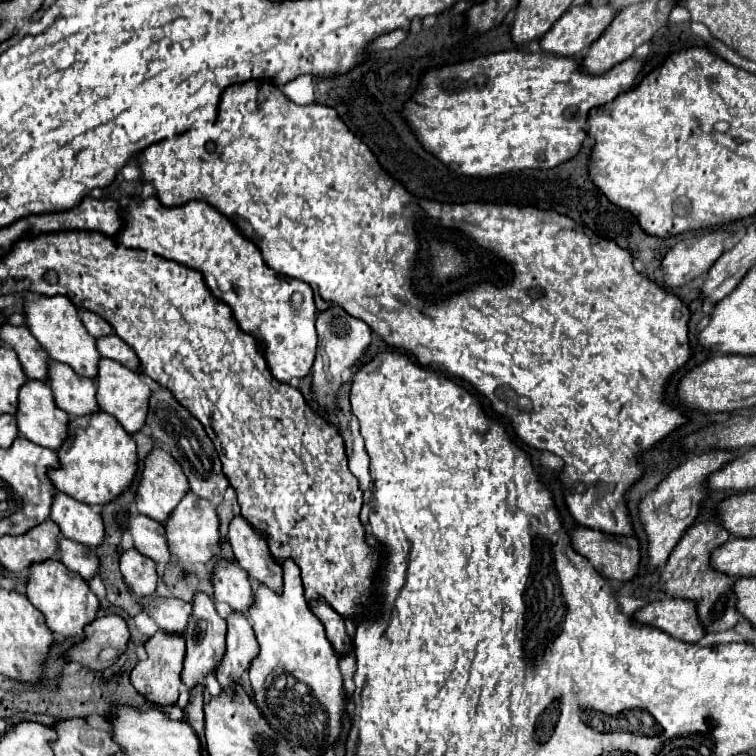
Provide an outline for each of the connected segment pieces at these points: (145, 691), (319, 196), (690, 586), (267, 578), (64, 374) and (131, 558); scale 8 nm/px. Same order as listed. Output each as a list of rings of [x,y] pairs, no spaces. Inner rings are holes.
[[[156,633],[146,643],[148,657],[144,661],[138,661],[134,667],[130,679],[134,689],[152,705],[158,705],[162,709],[176,705],[178,701],[178,689],[180,689],[180,669],[186,653],[186,641],[184,637],[172,637],[170,633]]]
[[[248,81],[248,83],[232,85],[232,87],[228,87],[222,93],[220,103],[218,103],[218,117],[214,121],[214,127],[210,129],[210,133],[204,139],[194,139],[205,135],[208,125],[209,123],[200,128],[190,129],[189,135],[178,135],[174,139],[166,139],[166,141],[154,143],[148,149],[144,149],[142,153],[138,153],[136,161],[138,161],[140,173],[142,173],[140,179],[144,183],[150,183],[156,189],[156,197],[166,207],[184,205],[184,203],[188,203],[192,199],[200,199],[200,201],[210,203],[214,209],[224,213],[230,221],[234,221],[244,235],[248,235],[254,243],[258,243],[258,247],[260,247],[260,251],[264,255],[264,261],[276,273],[292,277],[292,279],[306,281],[310,287],[316,285],[320,297],[326,303],[332,305],[326,311],[320,311],[318,317],[316,317],[318,353],[316,353],[316,361],[314,361],[314,367],[312,367],[312,379],[314,379],[312,381],[312,391],[314,391],[314,399],[322,407],[332,409],[336,405],[336,391],[342,385],[342,377],[364,355],[366,347],[370,345],[372,331],[374,331],[388,345],[404,349],[404,351],[410,351],[420,361],[422,367],[432,369],[436,373],[444,373],[448,377],[456,377],[456,379],[468,381],[470,385],[474,385],[484,397],[490,399],[492,407],[500,415],[510,419],[516,435],[524,443],[528,443],[530,447],[536,447],[536,449],[542,449],[542,451],[550,451],[550,453],[562,457],[564,459],[564,468],[560,474],[560,482],[562,481],[564,487],[566,487],[566,505],[568,505],[572,517],[582,527],[590,527],[590,529],[596,529],[596,531],[602,531],[602,533],[620,533],[624,537],[634,537],[634,527],[632,527],[632,521],[630,521],[630,513],[626,509],[624,495],[628,493],[628,489],[636,481],[642,479],[642,473],[644,473],[642,455],[646,451],[650,451],[656,443],[666,439],[672,431],[676,431],[678,427],[682,427],[688,421],[688,417],[680,409],[676,409],[674,405],[670,405],[666,401],[666,385],[668,385],[670,377],[680,367],[684,367],[686,361],[692,357],[692,347],[690,347],[690,341],[688,341],[690,309],[688,309],[688,305],[682,303],[680,297],[660,289],[648,277],[640,275],[632,267],[632,255],[626,249],[618,247],[614,241],[598,237],[598,253],[596,253],[596,237],[584,225],[580,225],[580,223],[576,223],[576,221],[572,221],[566,215],[560,215],[556,211],[542,211],[542,209],[536,209],[536,207],[516,207],[516,205],[494,205],[494,203],[464,203],[464,205],[434,203],[434,207],[436,207],[436,225],[452,227],[452,229],[462,231],[466,237],[476,241],[482,249],[486,249],[492,255],[496,255],[498,259],[502,259],[514,271],[514,277],[512,277],[512,281],[508,281],[502,287],[496,287],[492,283],[482,283],[482,285],[476,285],[476,287],[472,287],[472,289],[468,289],[468,291],[464,291],[460,295],[454,295],[454,297],[450,297],[450,299],[446,299],[442,303],[432,303],[430,305],[430,303],[426,303],[422,297],[418,297],[412,291],[412,281],[410,281],[410,273],[416,267],[416,255],[418,255],[416,221],[426,217],[426,213],[422,209],[418,209],[418,207],[426,207],[426,201],[412,197],[400,183],[396,183],[378,165],[378,161],[372,155],[372,151],[358,137],[354,137],[350,133],[350,129],[342,123],[342,119],[338,117],[338,113],[332,107],[318,105],[318,103],[310,103],[310,105],[300,107],[300,105],[292,103],[280,91],[280,87],[276,87],[272,81]],[[558,381],[560,383],[578,383],[580,385],[580,393],[576,393],[576,385],[568,385],[568,389],[560,389]]]
[[[702,521],[690,527],[684,537],[678,541],[676,551],[668,557],[668,565],[662,571],[664,585],[662,589],[670,597],[684,597],[698,603],[698,617],[708,633],[718,633],[724,629],[730,629],[738,623],[740,613],[736,609],[736,595],[734,595],[734,583],[740,577],[728,577],[726,573],[718,573],[710,565],[712,549],[718,549],[730,539],[730,533],[716,521]]]
[[[242,515],[234,517],[230,523],[228,541],[234,549],[234,557],[238,565],[258,581],[260,585],[266,585],[274,593],[282,593],[282,567],[272,559],[268,553],[266,537],[256,533],[248,521],[244,521]]]
[[[52,361],[48,383],[56,397],[56,405],[68,415],[82,417],[100,411],[96,401],[96,383],[88,377],[80,377],[68,365]]]
[[[136,549],[124,551],[120,559],[120,571],[122,571],[124,583],[130,587],[130,591],[136,597],[154,595],[158,573],[156,573],[156,563],[150,557],[142,555]]]

